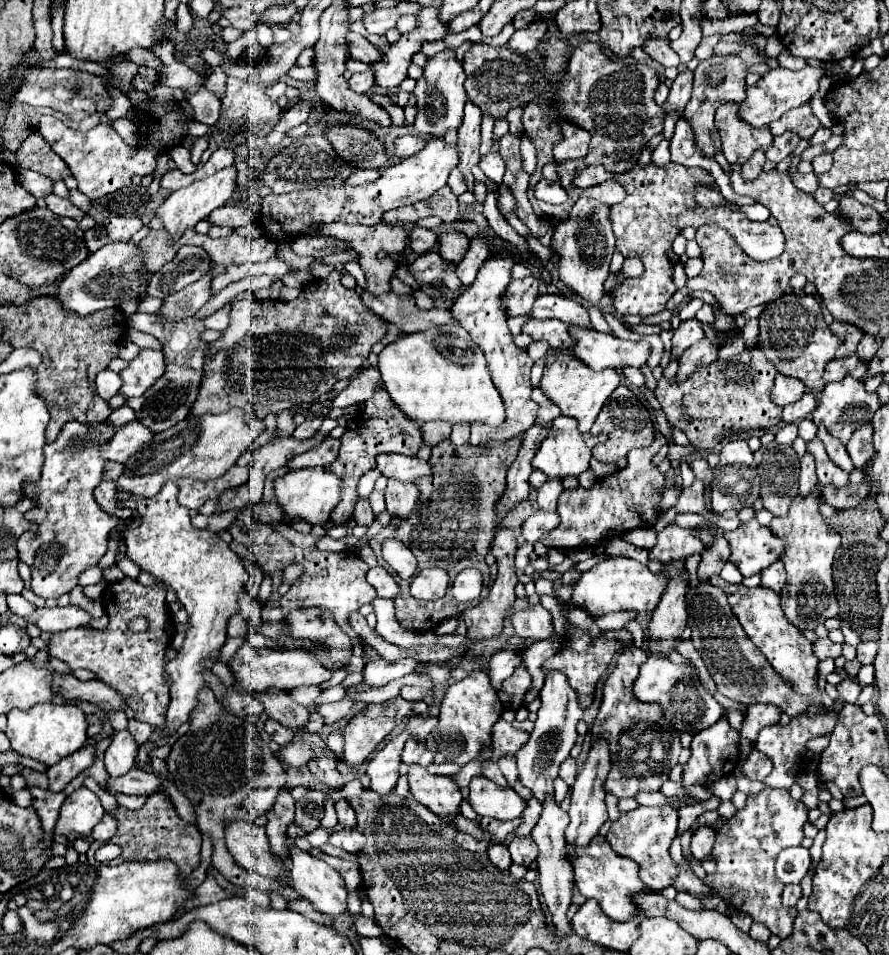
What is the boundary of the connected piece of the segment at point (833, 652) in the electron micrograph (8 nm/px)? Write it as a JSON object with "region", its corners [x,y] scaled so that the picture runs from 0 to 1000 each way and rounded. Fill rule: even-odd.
{"region":[[[919,669],[915,673],[915,680],[917,680],[917,688],[921,692],[926,692],[926,690],[942,690],[946,686],[946,675],[937,673],[935,669]]]}

